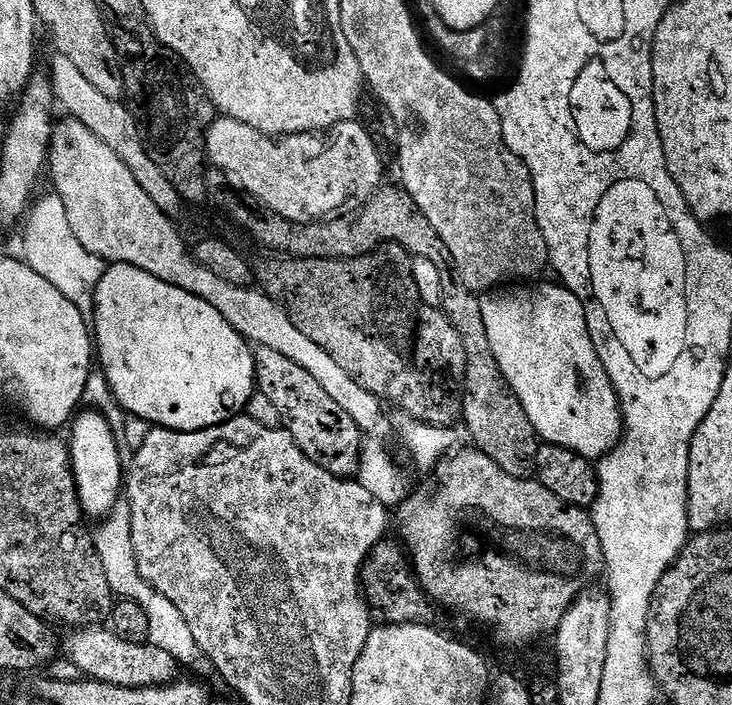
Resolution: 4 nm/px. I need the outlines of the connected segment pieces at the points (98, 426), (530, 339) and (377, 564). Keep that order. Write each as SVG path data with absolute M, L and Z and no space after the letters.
M87 410L88 412L81 411L79 415L75 417L71 421L70 429L72 428L72 440L70 439L70 451L72 454L72 473L74 474L74 478L76 479L76 489L78 490L78 494L80 495L80 507L84 509L85 517L91 518L92 516L96 519L96 522L103 521L108 515L111 514L113 508L117 507L121 503L120 500L120 491L125 491L126 488L126 464L124 468L124 460L120 457L120 444L116 441L116 436L118 438L117 429L112 428L108 419L102 415L102 413L95 410Z
M559 283L535 284L504 286L479 297L490 350L494 350L494 358L506 382L514 390L518 402L522 402L522 410L526 410L526 418L530 418L530 426L534 426L541 441L574 450L574 454L599 462L609 452L615 452L624 439L624 414L620 411L620 399L606 374L606 366L602 366L602 358L598 358L598 350L594 350L582 301Z
M392 538L380 540L364 566L362 591L368 601L368 607L377 617L381 616L384 624L435 625L437 605L426 595L423 586L417 580L412 561L403 543L393 540Z

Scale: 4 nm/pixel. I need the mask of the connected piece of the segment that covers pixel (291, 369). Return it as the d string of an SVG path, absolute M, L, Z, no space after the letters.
M257 347L256 382L259 395L270 398L274 406L278 406L278 414L286 425L286 431L296 439L296 445L304 451L306 458L322 470L341 478L352 478L360 471L362 455L362 433L360 427L318 386L318 378L314 374L306 374L298 362L290 362L286 354L278 354L278 350Z

